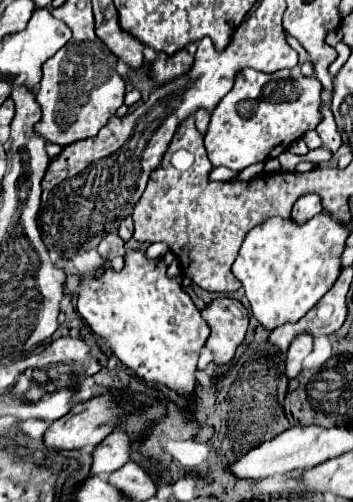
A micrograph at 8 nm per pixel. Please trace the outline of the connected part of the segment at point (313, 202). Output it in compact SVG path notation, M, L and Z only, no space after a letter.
M306 194L306 196L302 196L296 204L294 204L294 208L292 208L292 220L296 222L296 224L304 224L304 222L308 222L310 218L314 218L316 214L320 214L322 212L322 204L320 204L320 198L318 196L314 196L314 194Z

